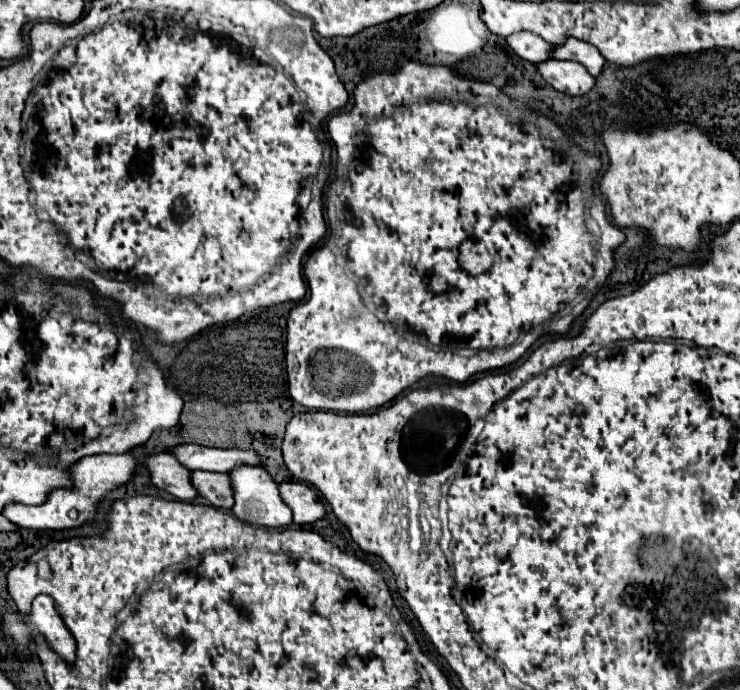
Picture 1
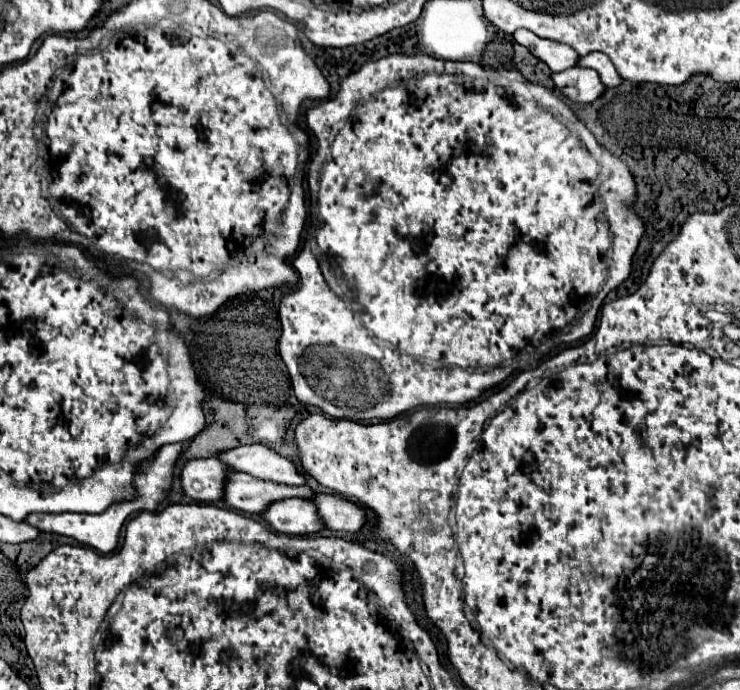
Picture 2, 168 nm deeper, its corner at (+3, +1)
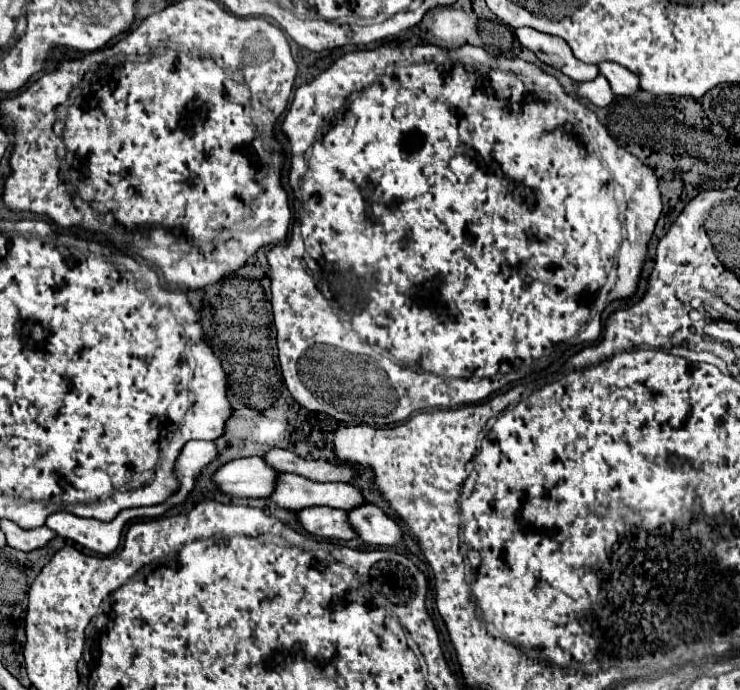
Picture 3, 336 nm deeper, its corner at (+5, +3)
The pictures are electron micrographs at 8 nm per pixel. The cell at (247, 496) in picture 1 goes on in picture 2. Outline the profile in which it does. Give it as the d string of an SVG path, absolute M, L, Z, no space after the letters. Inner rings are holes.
M305 499L277 501L263 513L263 517L275 531L289 535L315 535L325 529L317 515L317 505Z

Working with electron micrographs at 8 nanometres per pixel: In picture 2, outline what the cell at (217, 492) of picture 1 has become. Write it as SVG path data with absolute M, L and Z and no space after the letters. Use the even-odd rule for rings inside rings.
M239 471L231 473L225 483L225 503L229 503L237 511L251 513L251 515L261 515L263 511L267 511L271 503L291 499L291 497L315 499L317 493L307 485L295 487L295 485L271 483Z

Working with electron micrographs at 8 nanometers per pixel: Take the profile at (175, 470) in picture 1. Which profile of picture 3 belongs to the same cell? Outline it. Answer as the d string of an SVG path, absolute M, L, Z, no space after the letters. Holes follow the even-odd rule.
M241 457L221 465L213 481L229 497L265 497L275 485L277 473L261 457Z

